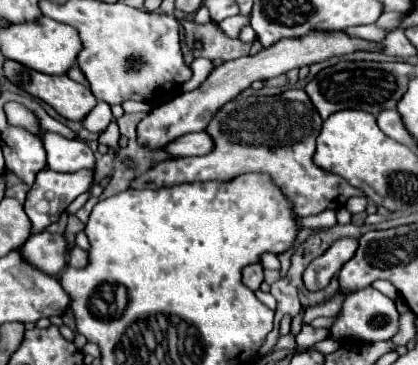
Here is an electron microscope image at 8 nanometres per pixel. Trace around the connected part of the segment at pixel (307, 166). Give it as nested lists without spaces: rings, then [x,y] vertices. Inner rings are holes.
[[[300,88],[286,90],[278,96],[248,96],[226,102],[206,126],[216,148],[204,156],[174,158],[156,164],[150,174],[142,176],[142,184],[152,188],[168,188],[174,184],[192,184],[220,180],[230,182],[242,174],[268,174],[284,196],[292,202],[296,216],[314,216],[328,208],[340,210],[348,198],[364,196],[360,188],[350,186],[342,176],[320,170],[312,156],[322,118],[308,94]],[[314,210],[314,212],[310,212]]]

